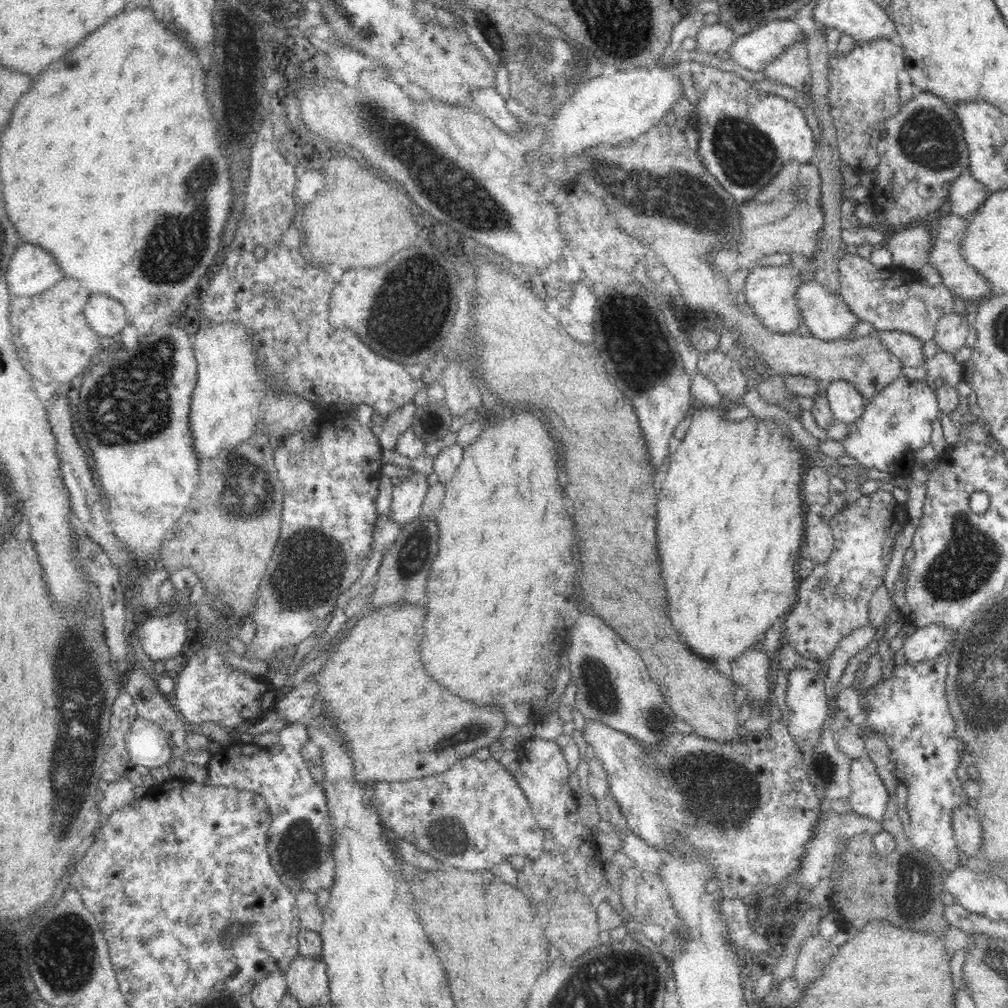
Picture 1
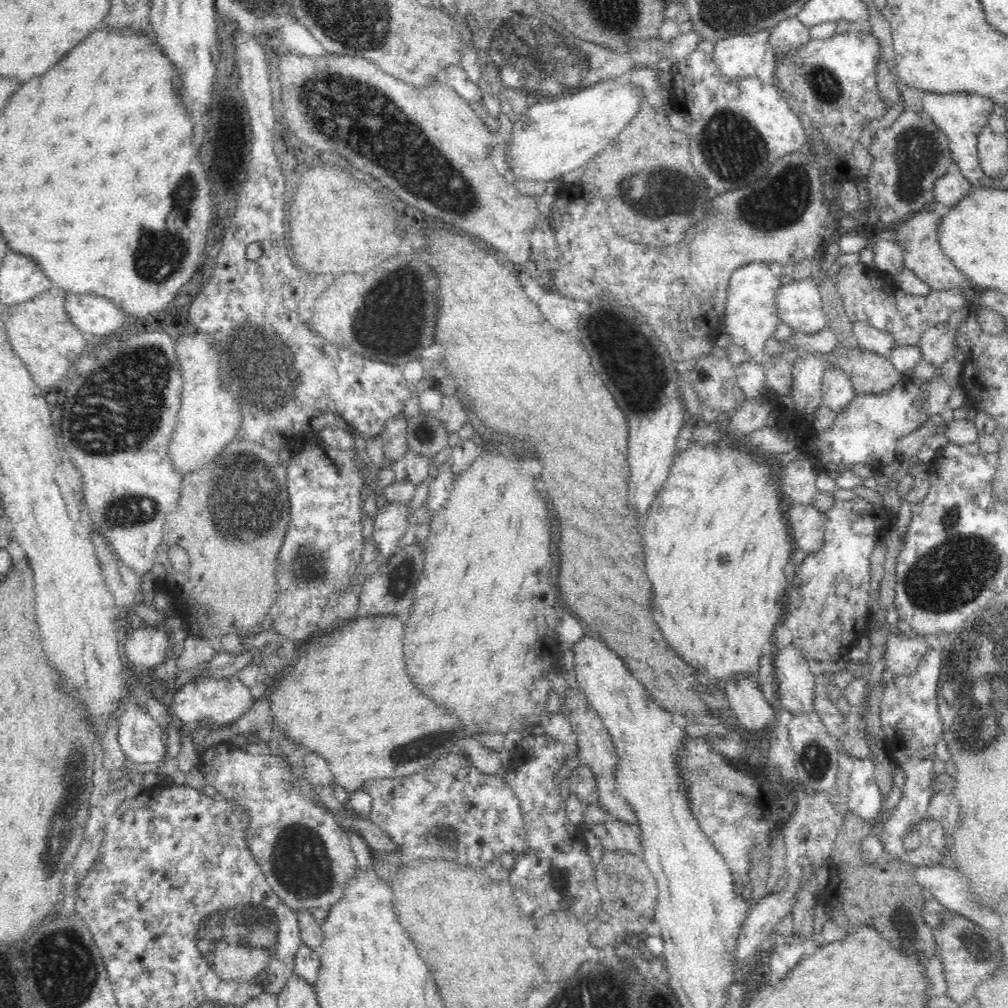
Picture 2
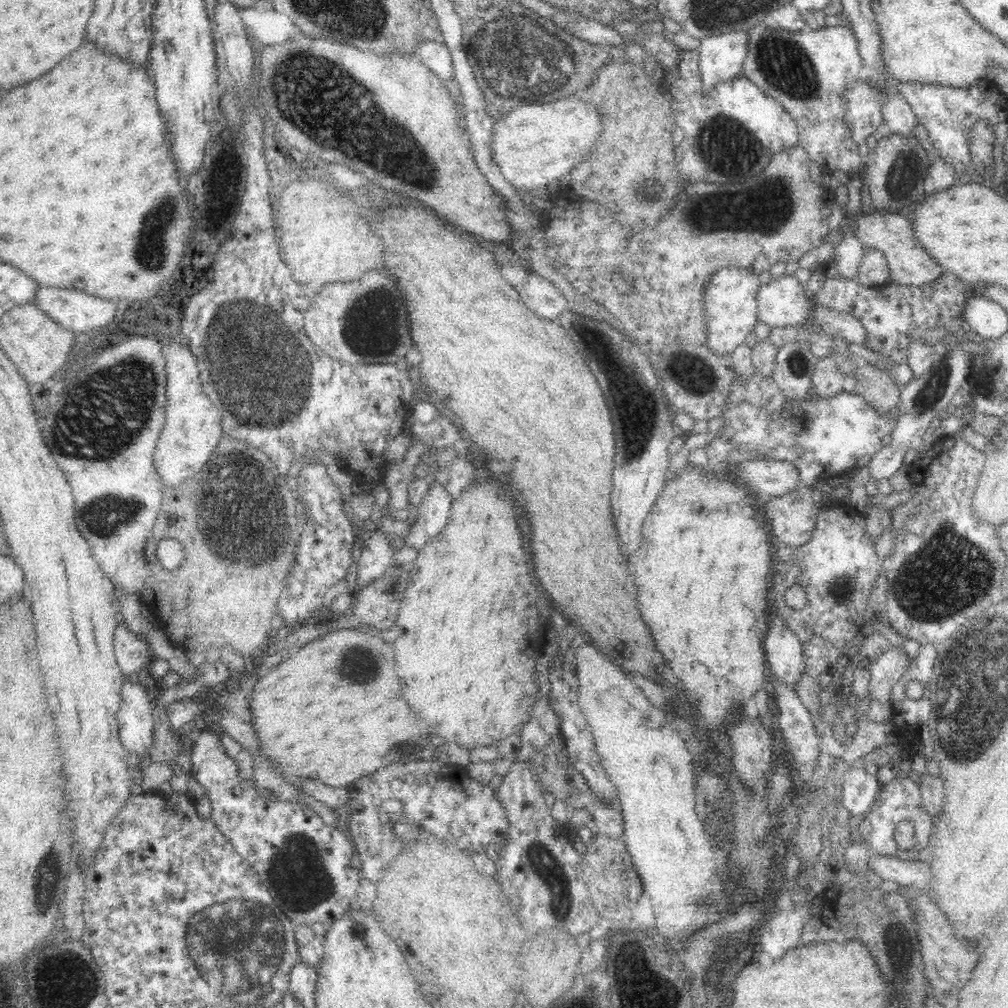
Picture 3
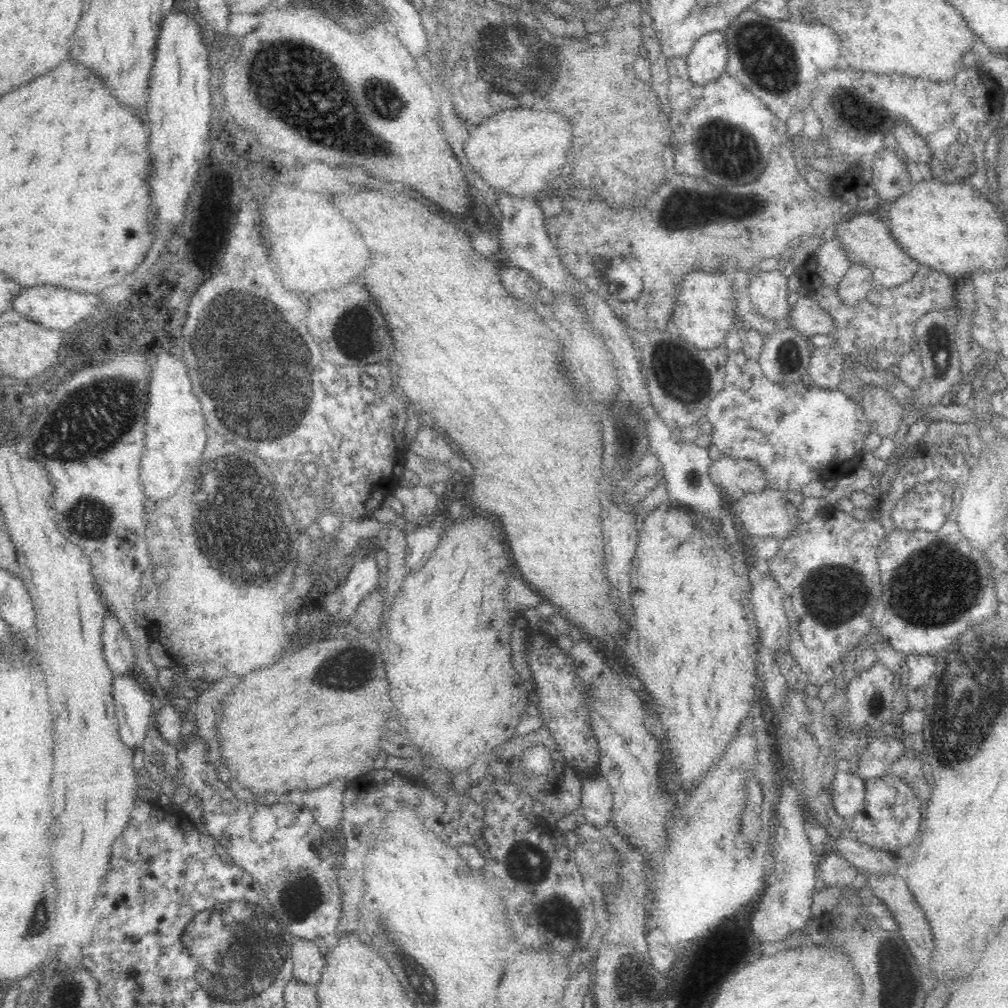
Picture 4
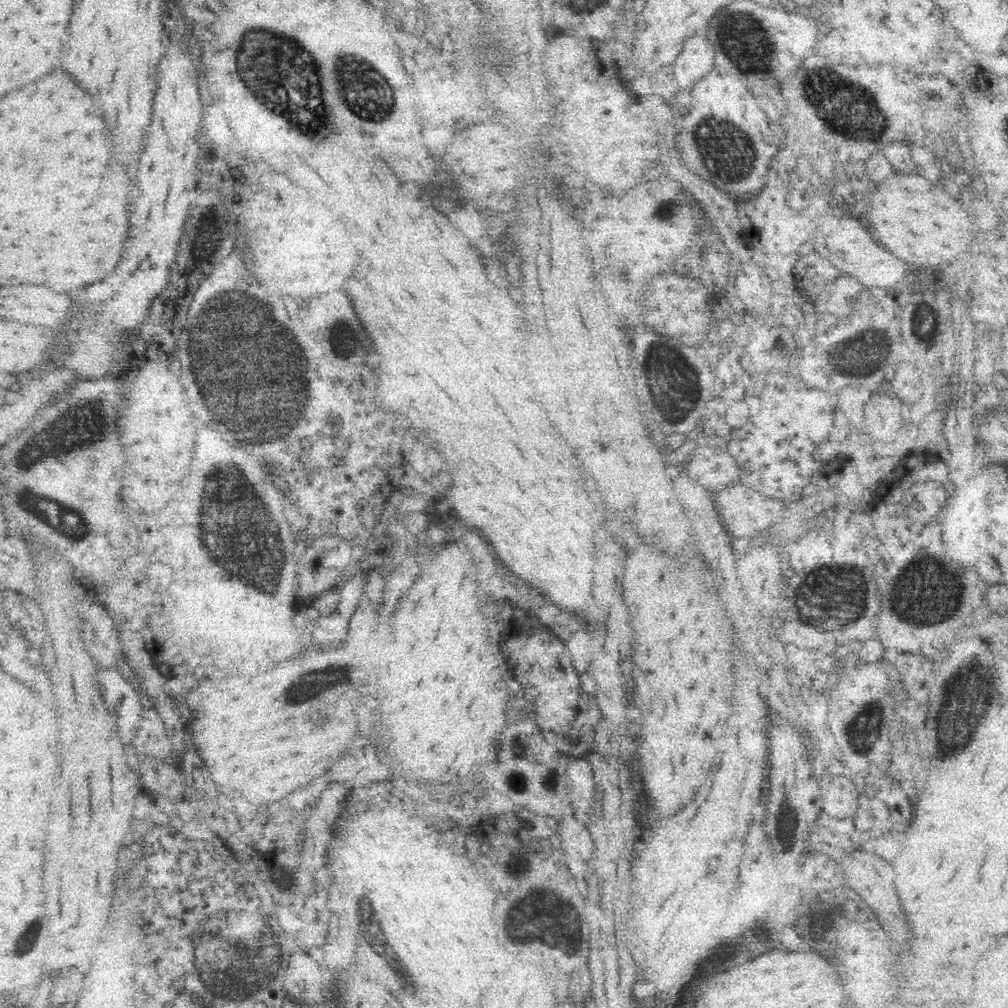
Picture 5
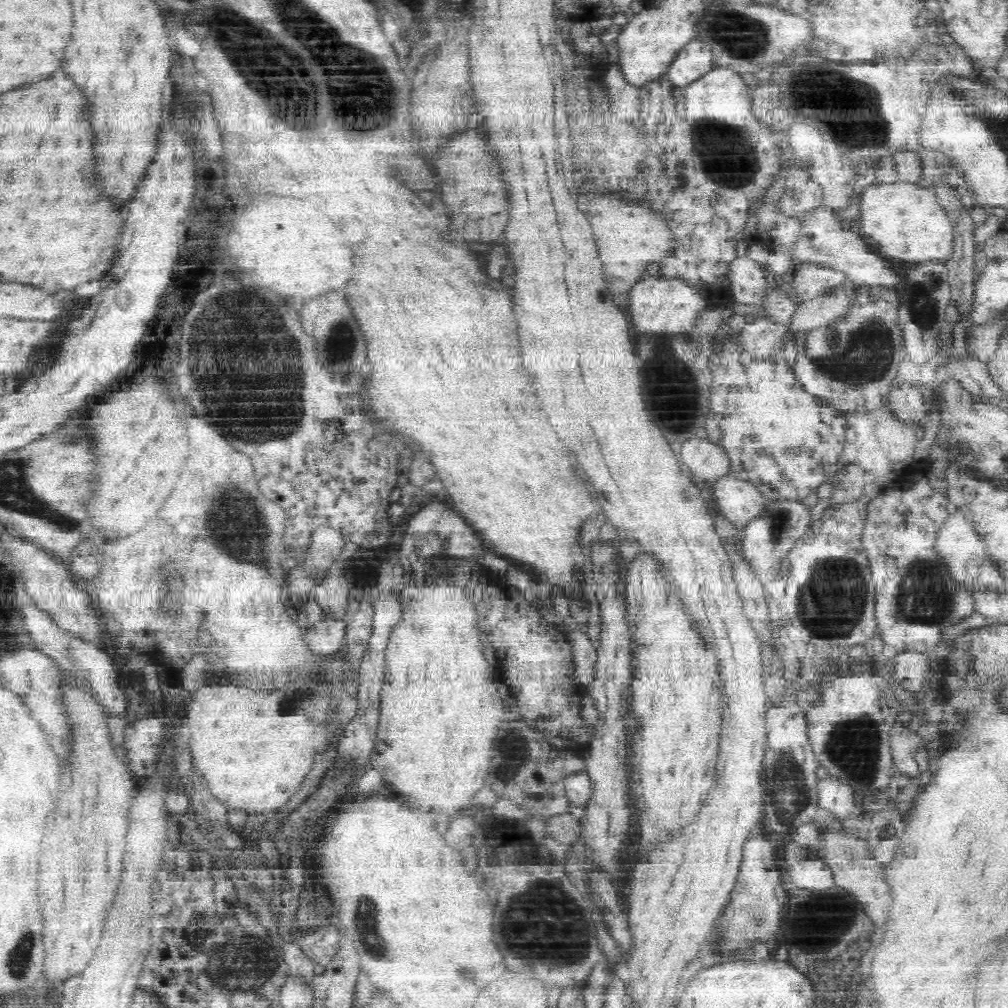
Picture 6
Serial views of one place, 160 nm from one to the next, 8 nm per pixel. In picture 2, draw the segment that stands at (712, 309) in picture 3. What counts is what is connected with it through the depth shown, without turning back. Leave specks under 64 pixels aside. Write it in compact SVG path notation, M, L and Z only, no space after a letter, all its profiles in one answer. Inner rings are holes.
M764 262L745 264L730 276L728 292L723 312L723 328L729 336L730 345L723 351L732 365L748 360L756 360L760 366L766 360L765 347L773 343L773 332L782 323L776 314L775 298L777 290L783 285L781 273Z

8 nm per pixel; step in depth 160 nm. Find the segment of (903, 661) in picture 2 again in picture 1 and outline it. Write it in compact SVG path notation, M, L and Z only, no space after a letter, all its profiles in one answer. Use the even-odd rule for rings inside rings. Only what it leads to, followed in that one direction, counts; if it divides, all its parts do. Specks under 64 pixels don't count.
M942 623L911 629L901 648L905 660L908 663L932 660L945 651L949 639L952 639L949 634L953 632L954 630L946 629Z

